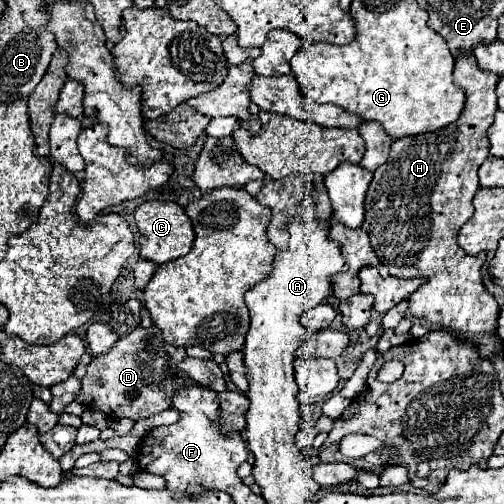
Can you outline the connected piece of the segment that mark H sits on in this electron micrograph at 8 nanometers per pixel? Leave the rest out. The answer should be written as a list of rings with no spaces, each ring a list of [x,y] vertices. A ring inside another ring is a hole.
[[[459,56],[455,62],[453,80],[459,84],[459,88],[465,90],[465,108],[461,116],[453,124],[437,132],[429,132],[421,136],[405,136],[391,144],[391,154],[387,162],[375,170],[375,176],[369,184],[369,192],[365,198],[365,222],[361,228],[369,234],[371,246],[379,256],[381,264],[385,264],[385,256],[401,256],[401,260],[409,260],[409,256],[413,256],[413,264],[389,264],[391,276],[417,274],[427,280],[407,300],[409,302],[407,312],[413,318],[419,318],[421,322],[433,328],[449,330],[455,334],[495,336],[499,304],[493,298],[493,294],[487,292],[481,278],[481,266],[485,262],[485,254],[477,254],[477,256],[465,254],[457,246],[457,230],[473,216],[471,200],[479,188],[477,170],[483,164],[483,160],[489,156],[487,130],[493,124],[493,114],[497,112],[495,84],[499,76],[493,72],[479,70],[475,56]]]

